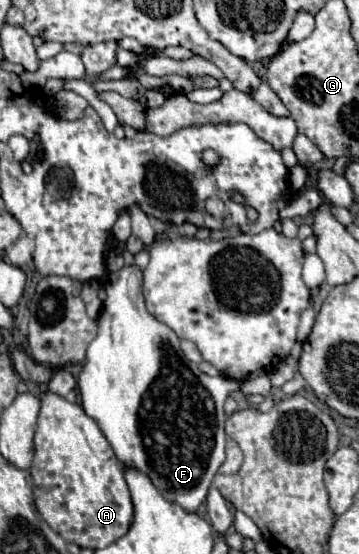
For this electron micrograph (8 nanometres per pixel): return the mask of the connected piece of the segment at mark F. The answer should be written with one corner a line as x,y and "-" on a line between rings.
123,266
107,276
107,298
97,318
99,332
87,348
87,360
79,374
81,402
83,410
103,430
119,462
147,474
163,498
193,514
205,502
211,480
225,462
227,436
223,426
227,416
223,404
231,392
239,390
239,382
227,376
211,378
203,374
195,362
187,360
179,348
177,334
147,312
141,286
143,274
137,266

